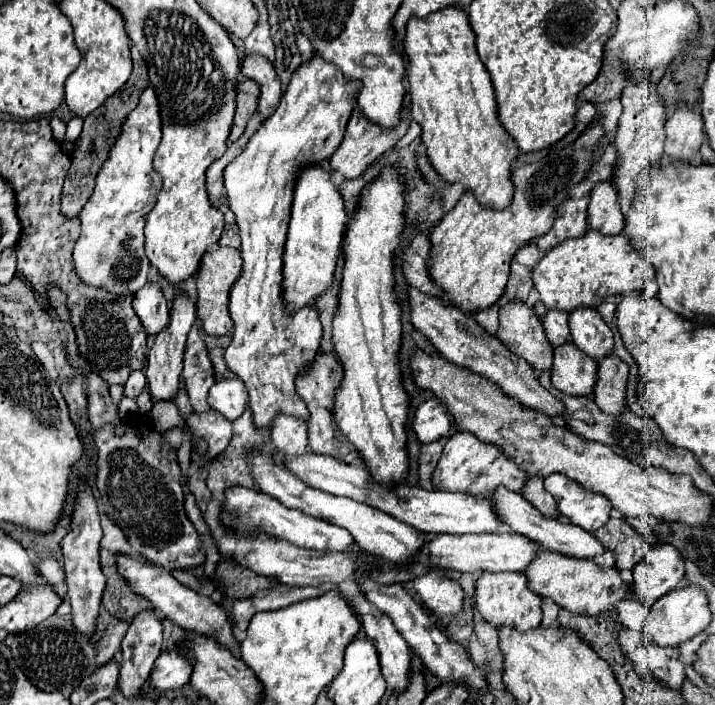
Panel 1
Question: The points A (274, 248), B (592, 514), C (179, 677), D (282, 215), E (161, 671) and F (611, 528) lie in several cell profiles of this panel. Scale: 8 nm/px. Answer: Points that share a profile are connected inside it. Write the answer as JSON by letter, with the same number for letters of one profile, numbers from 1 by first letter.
{"A":1,"B":2,"C":3,"D":1,"E":3,"F":4}

